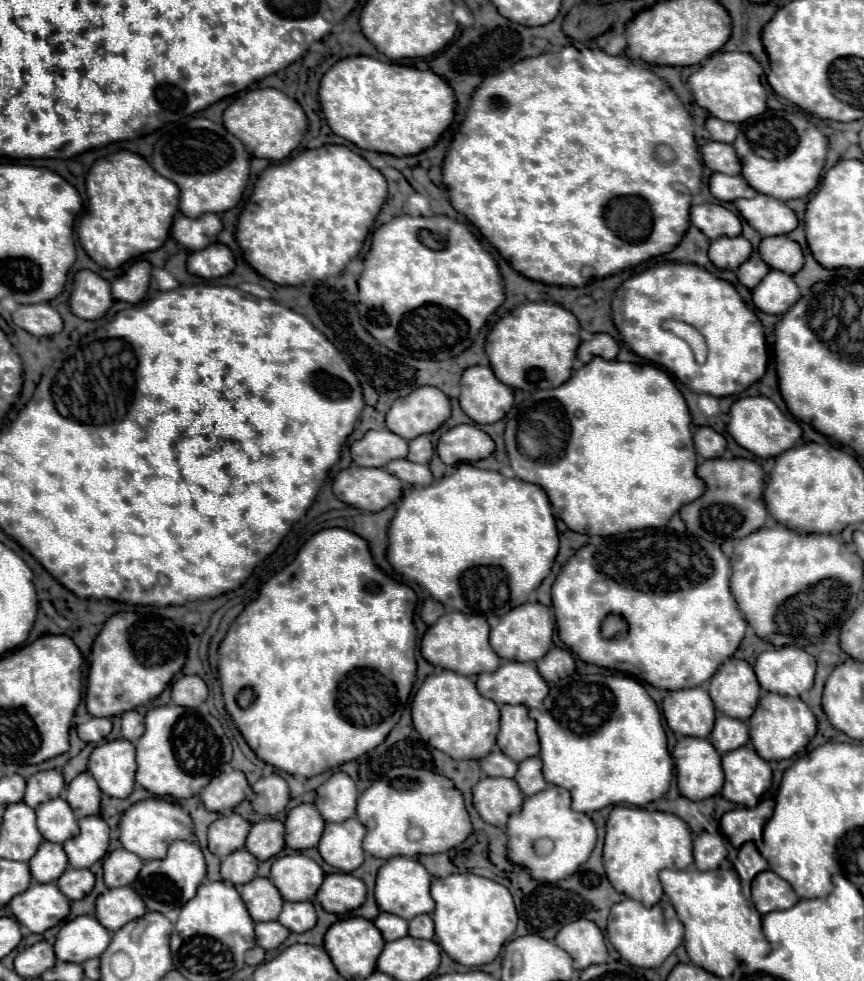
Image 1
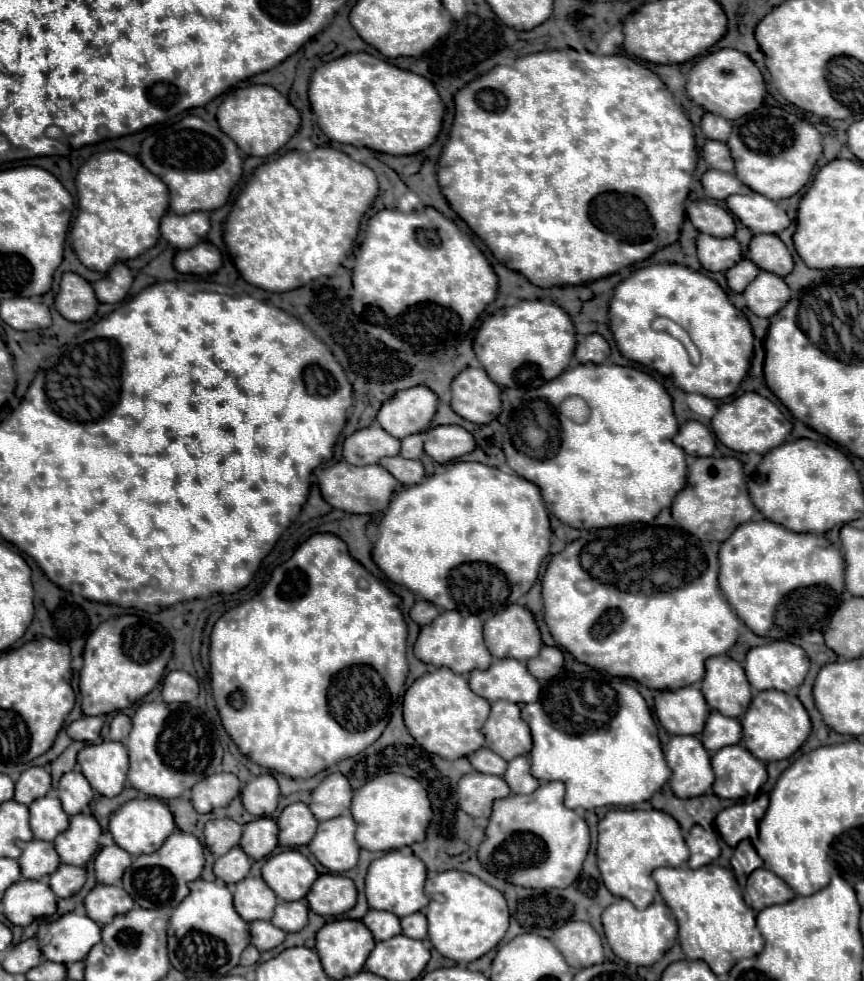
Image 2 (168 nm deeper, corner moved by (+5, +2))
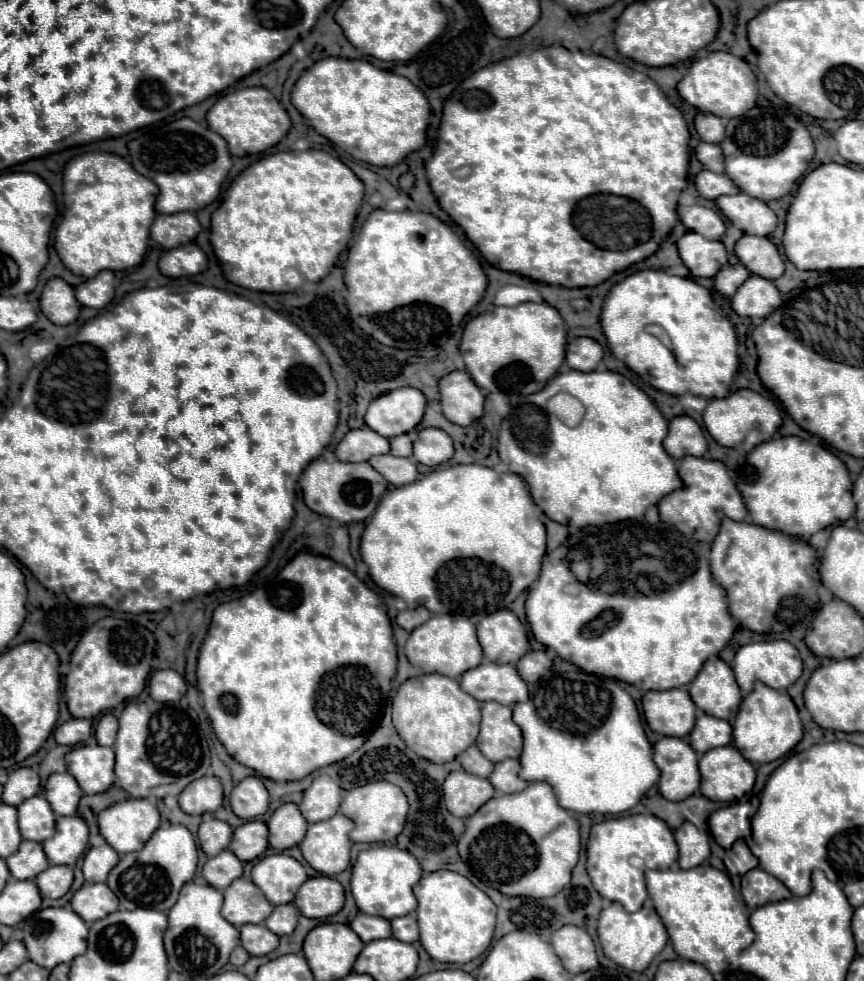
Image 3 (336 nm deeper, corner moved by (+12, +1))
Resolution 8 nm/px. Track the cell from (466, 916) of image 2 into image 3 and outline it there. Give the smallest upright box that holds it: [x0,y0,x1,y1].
[414,870,496,964]

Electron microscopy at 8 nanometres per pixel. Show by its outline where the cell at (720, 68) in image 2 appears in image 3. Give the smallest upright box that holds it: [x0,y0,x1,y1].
[678,52,756,118]

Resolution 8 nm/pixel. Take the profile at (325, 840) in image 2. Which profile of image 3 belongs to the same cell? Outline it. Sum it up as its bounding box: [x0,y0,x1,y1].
[300,814,354,876]

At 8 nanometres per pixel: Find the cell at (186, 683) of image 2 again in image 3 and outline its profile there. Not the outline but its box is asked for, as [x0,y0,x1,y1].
[150,670,186,702]

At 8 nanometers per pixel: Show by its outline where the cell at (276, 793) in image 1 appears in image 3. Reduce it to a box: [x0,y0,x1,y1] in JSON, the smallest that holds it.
[230,776,270,820]

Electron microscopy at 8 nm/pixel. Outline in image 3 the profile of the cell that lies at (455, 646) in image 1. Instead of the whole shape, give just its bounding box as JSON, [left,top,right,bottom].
[404,616,482,678]

